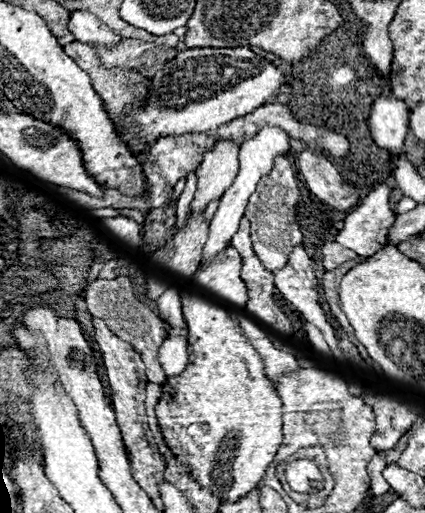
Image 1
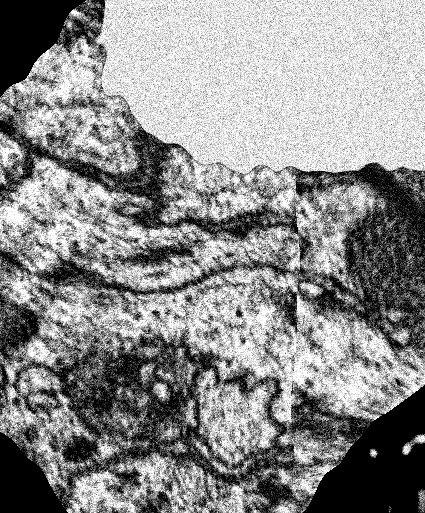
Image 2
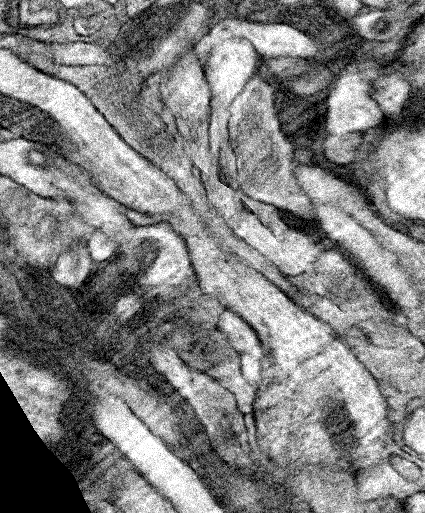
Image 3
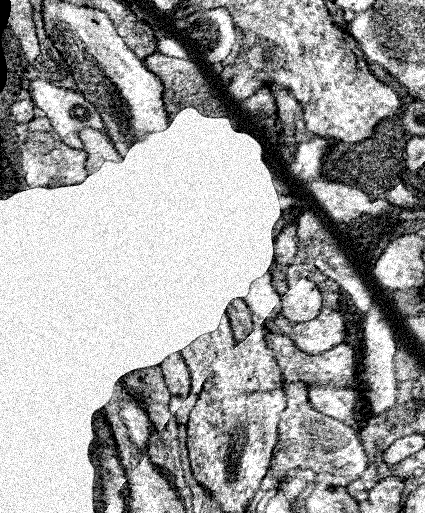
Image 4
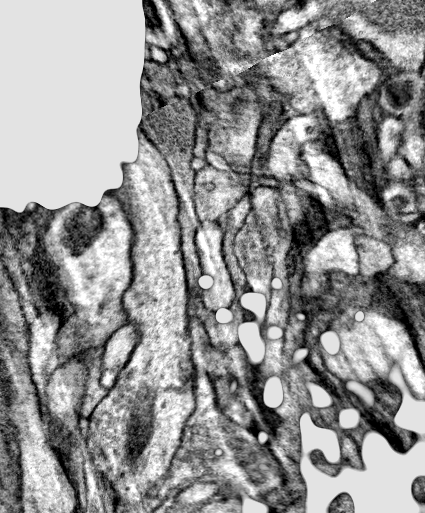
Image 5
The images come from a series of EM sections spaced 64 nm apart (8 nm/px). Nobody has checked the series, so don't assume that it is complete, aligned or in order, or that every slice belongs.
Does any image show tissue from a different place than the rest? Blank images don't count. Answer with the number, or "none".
2

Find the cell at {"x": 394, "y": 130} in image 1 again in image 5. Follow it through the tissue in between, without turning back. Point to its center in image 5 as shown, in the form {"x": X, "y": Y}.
{"x": 397, "y": 168}

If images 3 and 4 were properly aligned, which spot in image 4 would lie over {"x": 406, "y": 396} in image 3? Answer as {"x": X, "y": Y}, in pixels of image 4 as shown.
{"x": 293, "y": 469}

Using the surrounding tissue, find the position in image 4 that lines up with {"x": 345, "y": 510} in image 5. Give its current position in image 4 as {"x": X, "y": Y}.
{"x": 418, "y": 488}

